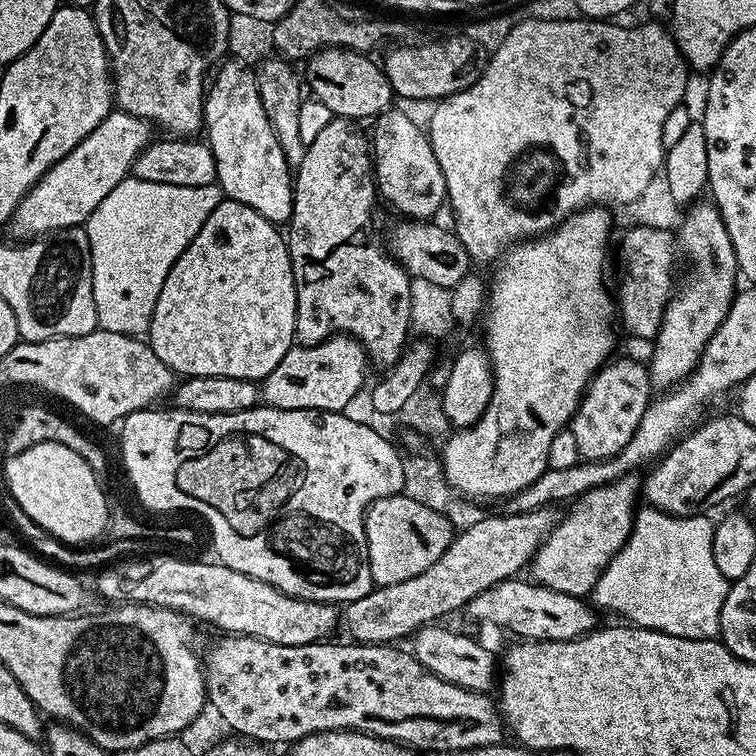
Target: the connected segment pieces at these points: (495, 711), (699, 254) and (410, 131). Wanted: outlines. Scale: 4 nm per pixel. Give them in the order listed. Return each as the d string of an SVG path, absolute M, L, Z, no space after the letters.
M224 634L208 648L208 653L203 653L202 667L204 670L204 690L207 703L210 708L220 715L220 720L228 728L233 728L235 735L247 738L257 744L273 746L272 744L285 744L291 746L296 741L306 738L310 734L319 732L365 732L368 736L377 736L383 740L394 740L397 744L403 744L409 748L428 752L452 752L458 754L462 750L470 750L478 746L494 746L505 743L506 725L497 701L491 695L482 692L471 692L465 688L454 686L442 678L438 678L432 672L426 671L420 665L411 651L400 649L400 646L392 644L357 644L355 642L343 642L344 644L332 644L333 642L321 642L318 644L303 644L302 646L282 646L269 640L259 640L253 636L239 634Z
M704 198L687 209L678 231L678 248L688 255L688 273L672 293L664 311L664 321L652 348L652 361L647 361L648 376L656 390L671 390L700 365L702 354L722 326L738 291L736 251L724 219L711 199Z
M399 107L381 112L371 121L370 147L374 165L374 179L381 197L384 196L400 211L399 215L414 220L428 220L446 204L448 191L442 166L434 158L427 131L415 124Z

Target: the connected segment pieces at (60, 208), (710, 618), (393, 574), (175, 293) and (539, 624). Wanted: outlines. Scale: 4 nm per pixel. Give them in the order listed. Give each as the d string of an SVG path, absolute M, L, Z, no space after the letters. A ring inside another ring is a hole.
M113 110L70 154L58 161L22 198L10 219L10 229L17 241L60 232L62 228L87 225L90 214L98 210L98 202L118 186L120 180L129 179L132 164L153 139L148 121L140 120L128 112Z
M644 506L637 511L632 521L632 533L630 538L618 550L618 554L604 567L604 573L598 578L596 587L590 593L590 600L597 609L605 608L608 612L617 612L625 616L625 621L631 622L637 628L649 628L662 634L670 634L674 638L690 638L691 640L710 640L720 635L720 619L722 618L722 602L726 602L730 582L718 570L718 562L714 562L714 534L716 533L713 521L707 520L707 515L699 516L672 516L669 512L660 512L657 508Z
M403 494L375 500L364 516L364 529L370 574L373 585L376 586L406 582L406 578L415 578L417 574L422 574L422 570L434 566L434 562L442 558L454 535L453 526L447 516L438 510L430 510Z
M227 198L221 199L219 206L210 214L210 218L206 218L206 222L202 222L202 230L198 230L198 234L194 234L190 246L186 246L186 250L178 258L178 262L174 262L174 266L170 266L170 274L166 274L166 282L162 282L162 294L158 294L158 302L154 306L152 321L146 333L147 343L151 344L154 354L158 354L158 358L162 358L162 362L166 362L166 366L170 366L172 371L181 377L225 376L226 378L246 378L253 382L263 382L270 374L270 370L274 370L274 366L278 366L278 362L282 362L282 358L286 358L286 354L294 347L295 338L296 283L292 273L287 239L282 235L281 229L266 218L262 218L262 214L258 214L258 210L250 210L250 206L246 206L242 202L234 202Z
M524 578L503 580L490 586L490 590L482 590L482 594L478 594L469 602L466 615L480 624L493 624L496 628L505 628L506 631L513 632L520 640L577 640L578 637L585 636L587 632L596 631L598 612L587 599L562 594L558 590L550 590L528 578L520 579Z

